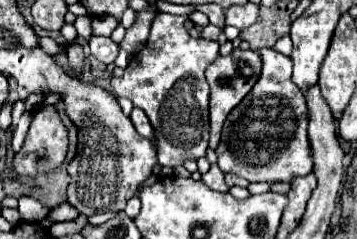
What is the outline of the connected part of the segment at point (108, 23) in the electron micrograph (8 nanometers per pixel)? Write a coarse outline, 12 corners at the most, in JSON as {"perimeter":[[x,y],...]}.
{"perimeter":[[92,16],[92,36],[110,36],[114,16]]}

